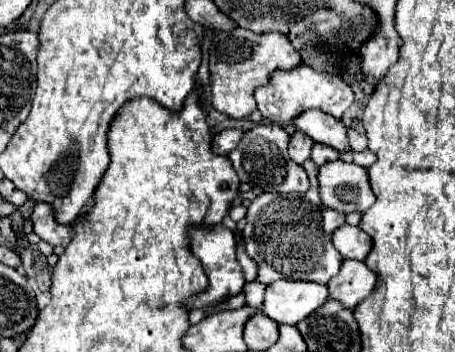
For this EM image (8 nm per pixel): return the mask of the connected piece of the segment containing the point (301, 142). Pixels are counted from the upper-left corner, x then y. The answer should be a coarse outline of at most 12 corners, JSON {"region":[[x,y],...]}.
{"region":[[300,130],[290,138],[290,158],[298,164],[310,158],[314,140]]}

